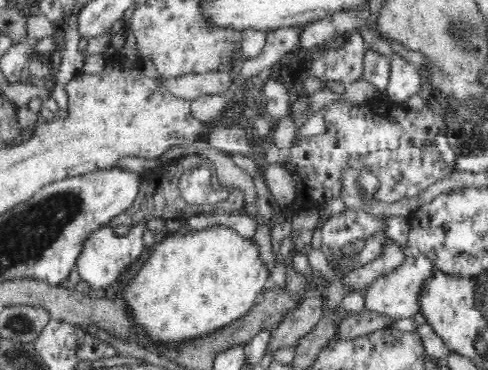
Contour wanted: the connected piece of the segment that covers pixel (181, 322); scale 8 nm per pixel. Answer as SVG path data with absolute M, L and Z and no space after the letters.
M208 223L204 230L170 234L154 246L140 272L123 287L119 298L134 313L138 325L146 330L154 343L179 343L214 332L246 314L271 284L271 270L260 259L260 246L253 238L245 238L224 223Z

